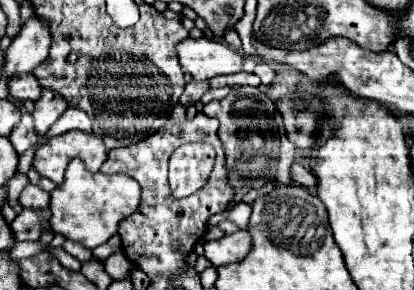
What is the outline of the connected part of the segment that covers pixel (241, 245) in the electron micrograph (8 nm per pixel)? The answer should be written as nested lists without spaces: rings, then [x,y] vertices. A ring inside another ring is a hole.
[[[236,231],[216,241],[204,241],[204,257],[214,265],[228,265],[242,261],[250,251],[250,235],[246,231]]]

